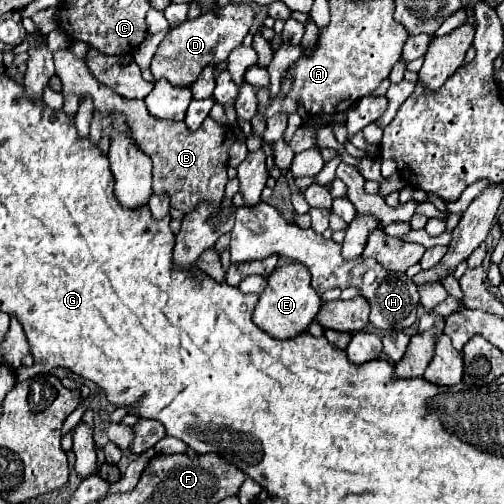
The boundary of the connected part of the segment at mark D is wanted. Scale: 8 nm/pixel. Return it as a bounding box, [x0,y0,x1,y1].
[151,2,253,86]

